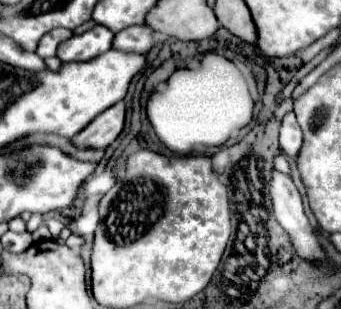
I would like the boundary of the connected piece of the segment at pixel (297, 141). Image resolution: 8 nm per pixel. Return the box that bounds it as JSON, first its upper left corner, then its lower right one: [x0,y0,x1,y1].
[280,113,302,161]

